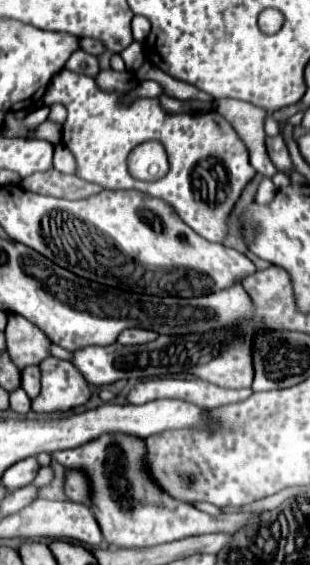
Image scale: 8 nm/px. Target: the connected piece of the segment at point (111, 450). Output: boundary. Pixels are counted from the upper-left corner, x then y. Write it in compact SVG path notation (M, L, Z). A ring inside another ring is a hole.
M103 434L93 442L83 446L61 450L51 454L65 468L83 470L89 480L91 494L91 512L103 532L103 538L113 548L147 548L173 540L181 540L187 536L199 536L209 532L233 534L247 522L247 518L255 518L257 514L219 514L209 516L199 512L187 502L181 502L169 496L149 474L147 466L147 446L143 438L135 438L129 434Z

